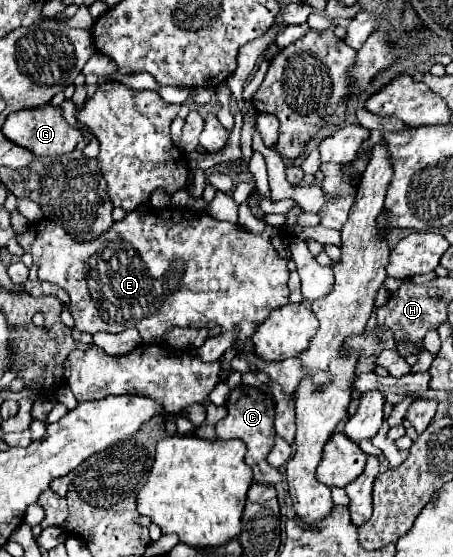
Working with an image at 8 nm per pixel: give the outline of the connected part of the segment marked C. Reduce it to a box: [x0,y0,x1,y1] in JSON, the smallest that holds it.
[216,386,282,484]

